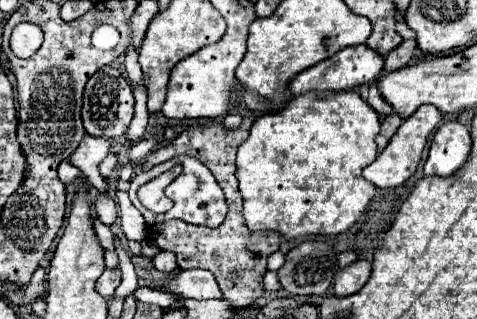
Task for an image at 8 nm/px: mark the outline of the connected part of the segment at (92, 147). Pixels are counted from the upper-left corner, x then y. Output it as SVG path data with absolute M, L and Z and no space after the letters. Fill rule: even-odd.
M84 134L82 142L78 144L78 148L74 150L74 154L70 156L70 162L88 178L88 182L100 192L100 194L108 194L108 184L106 180L100 176L98 164L110 154L110 142L98 136L88 136Z

